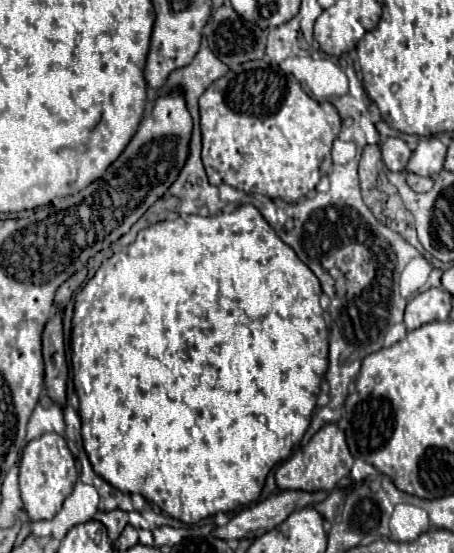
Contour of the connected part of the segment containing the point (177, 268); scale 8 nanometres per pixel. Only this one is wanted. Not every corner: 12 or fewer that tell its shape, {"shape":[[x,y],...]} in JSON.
{"shape":[[252,204],[156,222],[76,294],[98,476],[258,500],[328,370]]}

